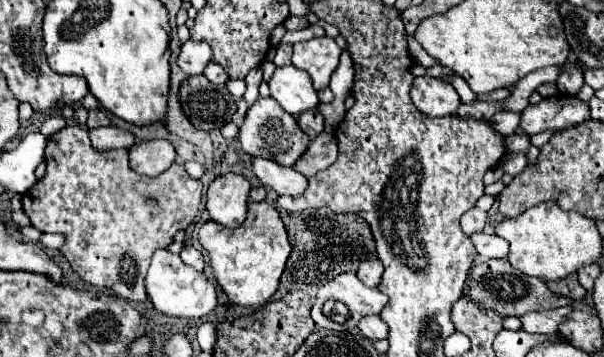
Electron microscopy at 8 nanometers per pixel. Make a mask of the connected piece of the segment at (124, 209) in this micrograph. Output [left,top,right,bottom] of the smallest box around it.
[22,124,202,302]

